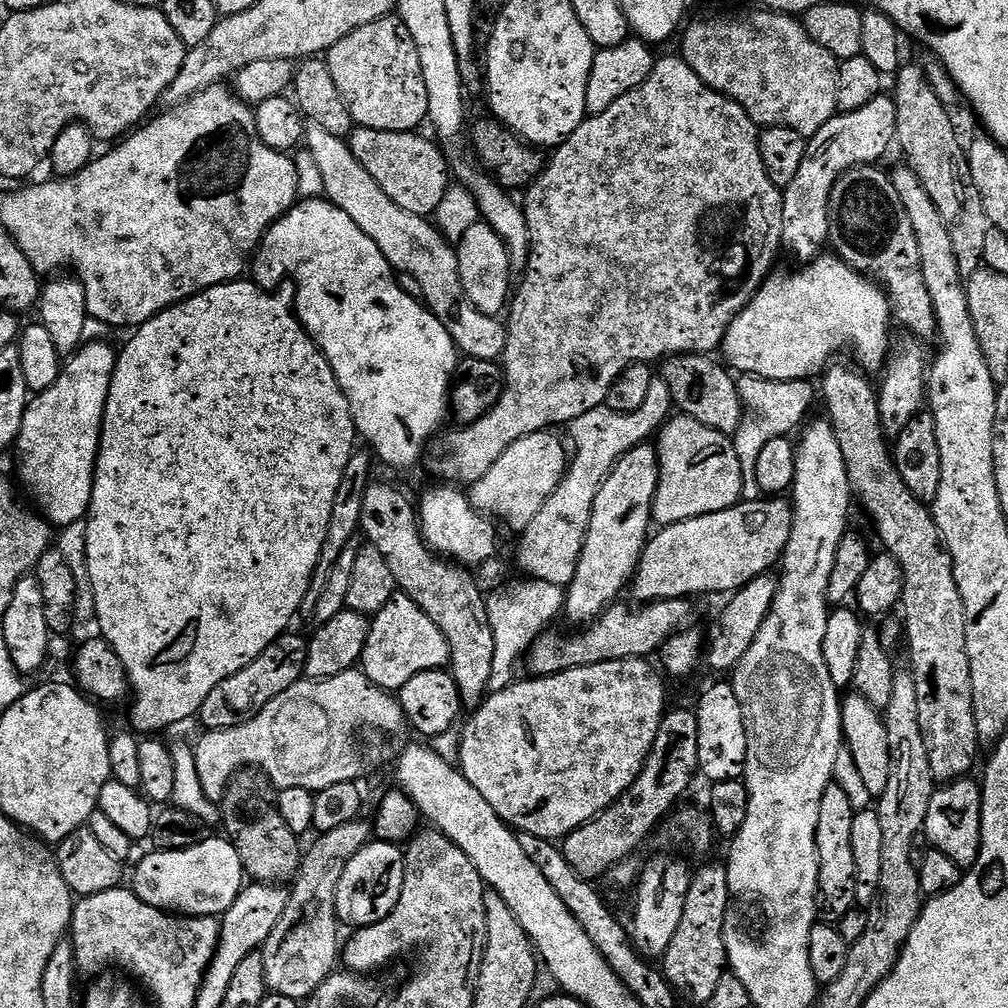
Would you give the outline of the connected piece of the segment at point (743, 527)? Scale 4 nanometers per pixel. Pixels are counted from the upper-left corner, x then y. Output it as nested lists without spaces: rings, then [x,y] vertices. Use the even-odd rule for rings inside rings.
[[[784,498],[759,499],[745,499],[733,508],[663,525],[644,548],[631,591],[636,591],[640,602],[687,600],[707,592],[735,594],[754,578],[771,573],[790,542],[792,505]]]

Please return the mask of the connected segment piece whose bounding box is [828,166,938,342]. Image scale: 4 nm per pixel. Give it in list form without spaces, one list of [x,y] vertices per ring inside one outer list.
[[[880,166],[852,168],[845,176],[838,178],[828,207],[830,248],[855,272],[867,276],[888,293],[888,302],[892,306],[895,323],[901,324],[905,328],[905,333],[915,336],[921,342],[935,341],[938,329],[934,302],[930,302],[930,290],[926,290],[926,278],[922,274],[922,254],[918,254],[918,238],[914,234],[910,214],[906,214],[906,206],[902,206],[902,198],[898,198],[898,190],[894,190],[891,175],[882,169]]]

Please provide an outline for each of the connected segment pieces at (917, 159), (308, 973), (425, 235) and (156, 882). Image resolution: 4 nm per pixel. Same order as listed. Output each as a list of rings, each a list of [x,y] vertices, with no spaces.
[[[905,63],[896,73],[894,83],[896,144],[904,151],[907,167],[918,174],[918,182],[922,182],[926,194],[930,194],[930,202],[934,202],[946,224],[960,275],[970,277],[984,267],[982,250],[986,246],[990,225],[982,206],[982,194],[978,194],[978,186],[974,186],[970,174],[965,145],[960,145],[960,136],[952,125],[952,112],[939,100],[919,63]]]
[[[361,818],[354,822],[346,822],[346,826],[338,826],[335,830],[321,832],[309,848],[307,845],[300,862],[300,872],[290,888],[286,914],[282,916],[282,922],[278,922],[274,934],[270,934],[262,949],[266,962],[266,986],[271,995],[307,1001],[308,997],[316,995],[322,982],[326,982],[326,978],[337,971],[338,957],[342,952],[341,925],[336,914],[338,882],[342,882],[342,874],[346,874],[350,858],[354,858],[354,854],[358,854],[358,850],[362,850],[367,844],[373,843],[374,828],[369,821],[367,824],[366,820]]]
[[[309,123],[304,129],[303,143],[306,151],[314,154],[314,159],[318,161],[326,199],[338,206],[338,210],[344,211],[362,229],[366,238],[374,241],[374,246],[382,250],[393,270],[400,274],[405,272],[420,287],[419,295],[424,307],[436,315],[442,326],[446,326],[446,334],[450,334],[457,349],[463,355],[465,352],[472,362],[499,361],[506,350],[508,329],[497,317],[485,316],[470,302],[462,286],[457,249],[449,243],[439,227],[431,219],[410,214],[410,210],[402,210],[398,202],[392,201],[386,195],[386,190],[382,190],[382,186],[370,178],[366,166],[354,158],[345,137],[329,134],[322,130],[322,126]]]
[[[206,838],[201,844],[177,852],[152,853],[136,868],[136,877],[130,881],[136,896],[150,906],[169,914],[182,916],[223,917],[246,886],[242,858],[231,840]]]

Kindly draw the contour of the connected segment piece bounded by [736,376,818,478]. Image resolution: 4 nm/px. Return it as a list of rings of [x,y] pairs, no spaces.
[[[757,376],[747,377],[746,383],[747,414],[738,433],[740,445],[736,456],[745,477],[752,478],[756,474],[756,459],[762,454],[762,446],[774,438],[792,434],[796,427],[799,429],[805,423],[804,415],[811,410],[815,400],[817,403],[818,388],[812,380],[767,380]]]

